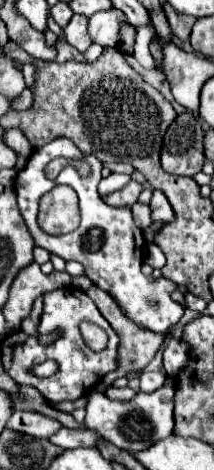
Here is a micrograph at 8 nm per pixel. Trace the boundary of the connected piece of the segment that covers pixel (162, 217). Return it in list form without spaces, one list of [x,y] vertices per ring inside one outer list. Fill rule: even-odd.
[[[154,190],[152,200],[150,200],[150,208],[152,208],[152,222],[162,222],[168,224],[174,220],[174,210],[170,206],[170,202],[166,200],[164,192]]]

